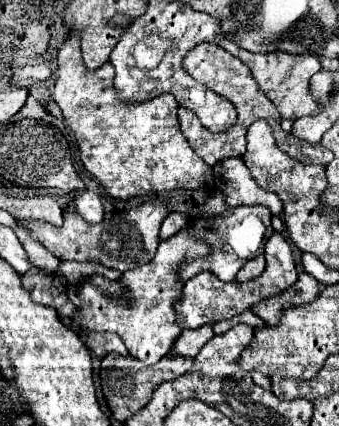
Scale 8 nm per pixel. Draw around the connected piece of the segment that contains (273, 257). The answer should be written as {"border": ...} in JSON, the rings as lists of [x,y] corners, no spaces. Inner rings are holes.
{"border":[[[273,233],[267,239],[265,259],[267,259],[267,267],[265,267],[263,275],[249,281],[249,283],[223,283],[211,271],[203,271],[203,273],[195,275],[193,279],[189,279],[183,287],[183,299],[177,303],[179,327],[181,329],[195,329],[201,325],[213,325],[217,321],[231,319],[231,317],[241,315],[243,311],[251,309],[253,305],[257,305],[273,295],[279,295],[283,289],[287,289],[295,283],[297,271],[295,271],[293,251],[281,233]]]}

